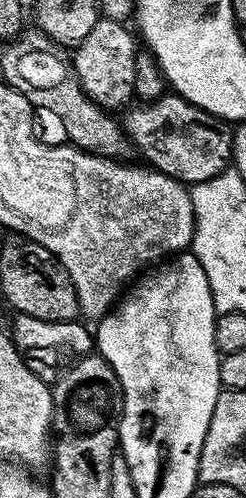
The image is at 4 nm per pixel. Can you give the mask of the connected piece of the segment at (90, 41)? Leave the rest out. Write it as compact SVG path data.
M102 16L91 27L87 39L76 46L72 54L73 70L77 72L83 91L94 103L106 111L117 111L120 105L128 106L134 100L135 57L139 50L139 41L134 30L128 24L121 24Z

